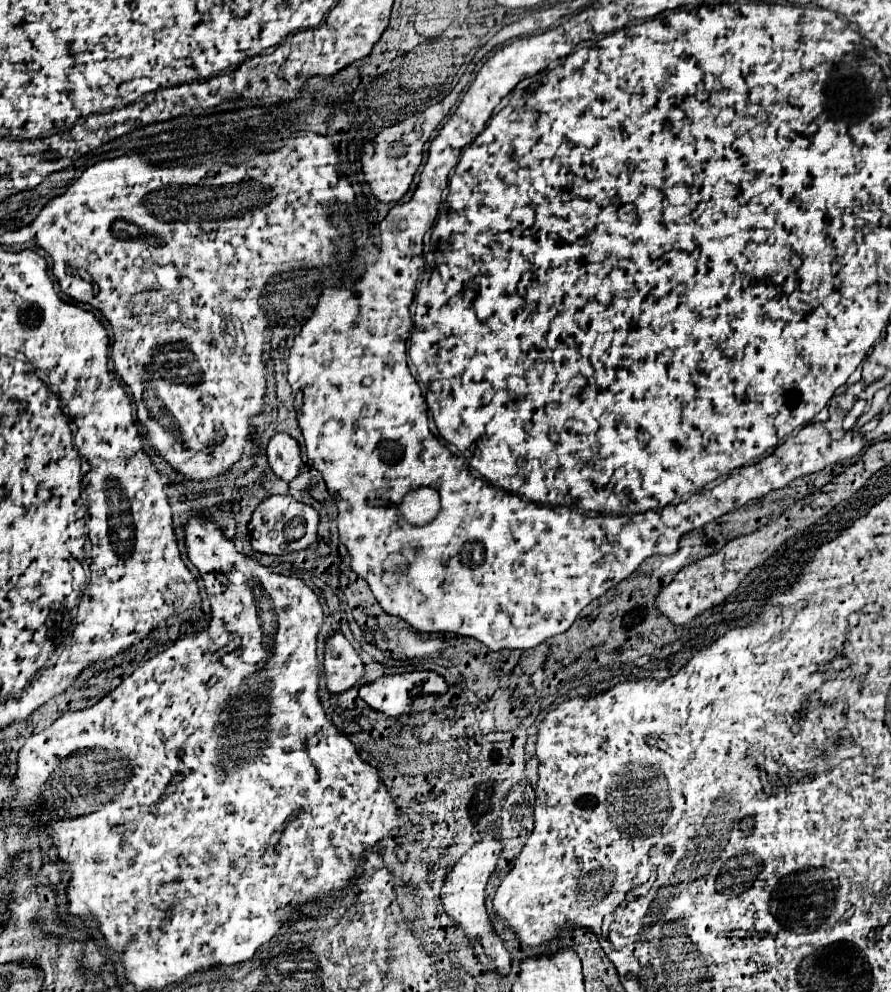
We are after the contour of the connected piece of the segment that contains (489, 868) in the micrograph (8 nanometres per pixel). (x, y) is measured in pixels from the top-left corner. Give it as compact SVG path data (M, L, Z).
M485 833L483 839L473 845L451 869L451 873L445 877L445 883L441 887L441 901L445 911L449 913L451 919L455 919L459 923L459 927L465 931L465 935L469 937L469 941L473 943L475 955L477 959L489 967L493 973L499 975L509 975L511 971L511 959L509 959L509 951L503 945L501 937L495 933L487 907L485 907L485 887L487 881L491 877L491 873L497 867L497 859L503 851L503 843L501 839L497 839L493 833Z

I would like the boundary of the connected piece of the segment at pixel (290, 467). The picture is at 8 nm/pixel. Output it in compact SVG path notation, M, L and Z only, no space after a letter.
M275 433L267 443L267 461L277 477L293 481L301 471L299 443L287 433Z

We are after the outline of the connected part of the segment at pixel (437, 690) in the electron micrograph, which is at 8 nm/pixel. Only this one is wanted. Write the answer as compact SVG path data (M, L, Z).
M413 671L399 675L385 675L359 687L359 697L389 717L411 711L411 699L419 695L443 695L447 683L433 671Z

